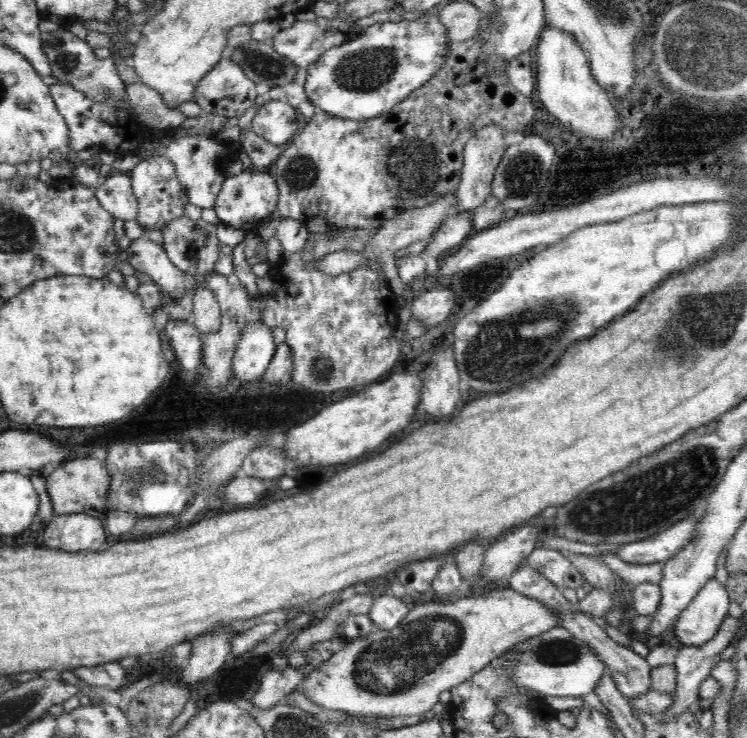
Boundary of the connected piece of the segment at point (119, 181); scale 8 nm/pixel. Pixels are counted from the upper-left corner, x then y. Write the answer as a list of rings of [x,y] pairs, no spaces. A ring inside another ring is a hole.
[[[128,172],[110,174],[95,190],[100,205],[122,221],[137,219],[139,204]]]

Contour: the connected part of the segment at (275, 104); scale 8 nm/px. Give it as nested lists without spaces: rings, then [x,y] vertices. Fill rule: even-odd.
[[[272,100],[256,108],[252,130],[276,145],[284,144],[298,132],[296,108],[287,101]]]

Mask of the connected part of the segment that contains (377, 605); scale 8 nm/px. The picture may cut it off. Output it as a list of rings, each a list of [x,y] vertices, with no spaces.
[[[393,594],[375,596],[369,615],[375,629],[392,630],[409,613],[408,606]]]

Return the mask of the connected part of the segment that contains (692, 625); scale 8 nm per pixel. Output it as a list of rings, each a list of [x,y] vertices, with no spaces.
[[[716,577],[710,579],[678,614],[673,626],[676,638],[686,647],[706,644],[718,634],[729,604],[724,585]]]

